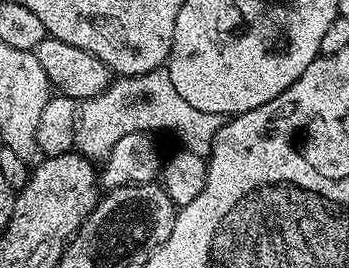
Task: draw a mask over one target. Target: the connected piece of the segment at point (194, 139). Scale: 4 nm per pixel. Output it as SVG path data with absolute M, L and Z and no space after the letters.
M159 68L152 72L137 74L131 78L115 77L100 96L92 96L81 103L76 114L74 144L77 153L91 160L104 160L116 148L123 136L132 132L159 132L167 130L178 137L178 146L209 159L216 132L228 121L227 115L216 112L200 112L200 108L188 104L172 85L169 69Z

